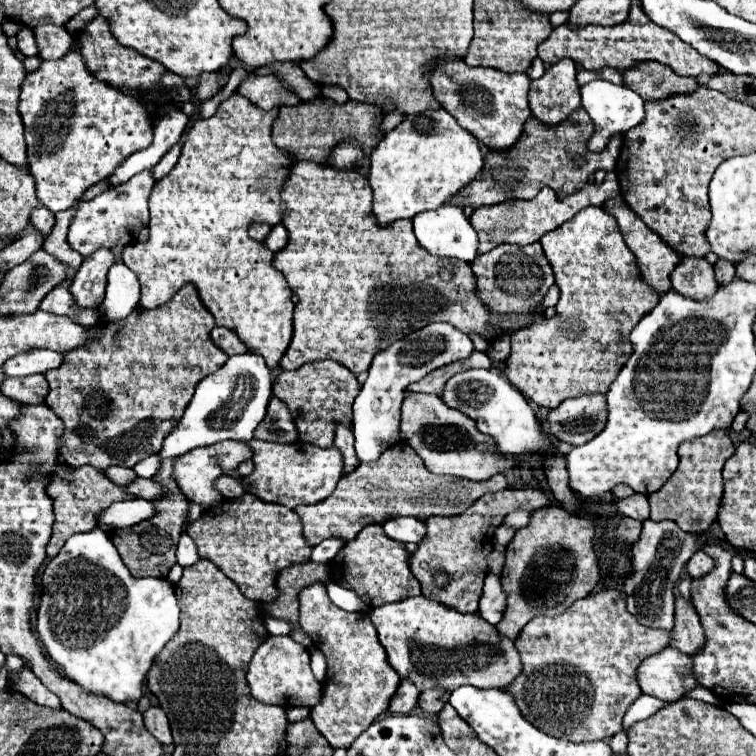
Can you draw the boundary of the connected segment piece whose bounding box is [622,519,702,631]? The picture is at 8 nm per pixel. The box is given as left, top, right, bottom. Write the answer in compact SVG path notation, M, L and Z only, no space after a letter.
M644 521L642 533L638 541L632 545L632 573L626 577L622 585L622 593L626 595L628 611L636 617L638 623L652 629L672 631L674 627L674 595L672 589L680 579L680 573L686 561L702 549L700 537L692 533L684 533L676 523L670 521Z

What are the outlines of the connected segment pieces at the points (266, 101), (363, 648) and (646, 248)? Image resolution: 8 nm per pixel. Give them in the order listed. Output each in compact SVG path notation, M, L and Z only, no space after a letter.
M248 75L244 83L238 87L238 93L264 111L270 111L272 107L282 107L282 105L294 107L302 103L302 99L296 93L292 93L288 85L274 75L266 77Z
M314 583L300 591L300 627L312 637L314 645L324 653L328 661L328 673L324 679L324 695L322 695L322 701L316 707L312 707L310 719L334 749L340 749L340 747L348 749L354 743L354 739L372 721L376 721L384 711L388 711L388 703L400 685L400 677L396 675L396 671L392 671L390 663L386 661L386 651L382 643L378 641L376 629L372 627L368 613L348 613L336 607L328 599L326 585Z
M620 197L610 199L610 201L604 205L604 209L606 209L610 215L616 217L618 227L620 227L620 231L622 231L622 235L624 235L626 245L630 247L630 251L632 251L632 253L636 255L636 259L638 259L638 267L640 267L640 271L642 271L642 279L644 279L646 283L650 283L650 287L654 287L658 295L664 295L664 291L670 289L670 285L668 285L668 275L672 273L672 269L676 267L676 263L678 263L678 259L680 259L682 255L676 253L672 247L664 245L662 239L660 239L654 231L650 231L650 229L644 225L644 221L642 221L634 211L630 211L630 207L628 207Z

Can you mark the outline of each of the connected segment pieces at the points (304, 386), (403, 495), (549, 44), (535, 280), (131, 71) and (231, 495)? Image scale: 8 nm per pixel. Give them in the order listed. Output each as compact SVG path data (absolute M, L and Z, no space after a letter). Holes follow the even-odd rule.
M324 359L302 365L296 371L288 371L288 373L280 371L274 379L272 391L274 397L278 397L288 405L298 431L298 441L326 449L334 445L336 423L344 423L346 427L352 427L352 403L360 393L360 387L362 385L356 381L356 375L350 373L344 365Z
M400 441L384 451L376 461L360 463L352 475L344 475L328 499L312 507L296 507L296 513L304 523L304 537L310 545L316 545L332 535L340 535L340 539L344 541L354 539L356 533L362 529L356 527L360 519L384 523L400 515L412 515L422 521L426 521L430 515L458 515L462 513L460 507L470 507L482 495L498 493L504 489L508 489L504 473L498 473L488 481L478 483L452 475L434 475L426 469L418 453L408 447L408 443ZM432 505L436 505L436 509Z
M632 5L628 21L622 25L614 25L614 27L586 25L584 31L572 29L566 23L556 27L550 33L550 37L538 45L538 57L548 65L554 65L560 59L568 57L588 71L600 71L604 67L626 71L642 61L658 61L662 65L668 65L676 75L698 77L700 73L704 75L720 73L720 67L712 59L700 55L696 49L680 41L672 31L652 23L638 5Z
M532 243L526 247L498 245L490 253L478 255L472 261L472 271L478 283L478 299L492 311L492 331L514 333L532 325L540 315L530 311L534 311L544 301L544 295L554 285L554 271L550 269L550 261L546 259L540 243Z
M98 15L92 23L88 23L74 37L80 43L80 51L82 51L86 65L88 65L88 71L96 79L100 79L112 87L128 87L128 89L140 89L140 91L148 91L148 89L154 89L160 85L160 77L164 75L164 67L160 63L156 63L154 59L142 57L136 51L120 45L108 27L108 21L104 21L102 15Z
M222 475L220 479L216 479L214 487L216 487L216 491L220 491L220 495L224 499L238 499L240 495L246 493L246 485L244 483L240 483L238 479L226 477L226 475Z

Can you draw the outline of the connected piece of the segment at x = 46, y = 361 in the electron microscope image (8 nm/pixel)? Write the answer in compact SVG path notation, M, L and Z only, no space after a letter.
M36 349L18 357L12 357L6 365L4 365L4 373L8 377L26 377L26 375L34 375L34 373L46 373L50 369L60 367L64 361L64 357L56 351L44 351L44 349Z

